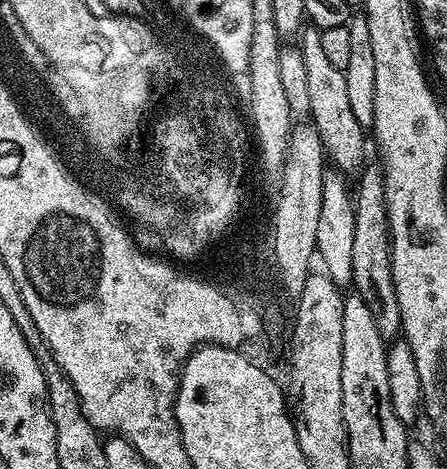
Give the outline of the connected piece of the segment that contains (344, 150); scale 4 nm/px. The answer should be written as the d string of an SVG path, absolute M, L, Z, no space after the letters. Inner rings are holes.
M313 26L303 27L300 35L300 51L304 58L304 71L308 81L308 110L312 126L322 139L322 147L325 153L334 159L333 164L343 173L361 169L366 156L367 133L356 122L352 115L352 105L348 99L348 82L346 73L336 70L332 61L328 59L328 53L324 51L322 33Z

